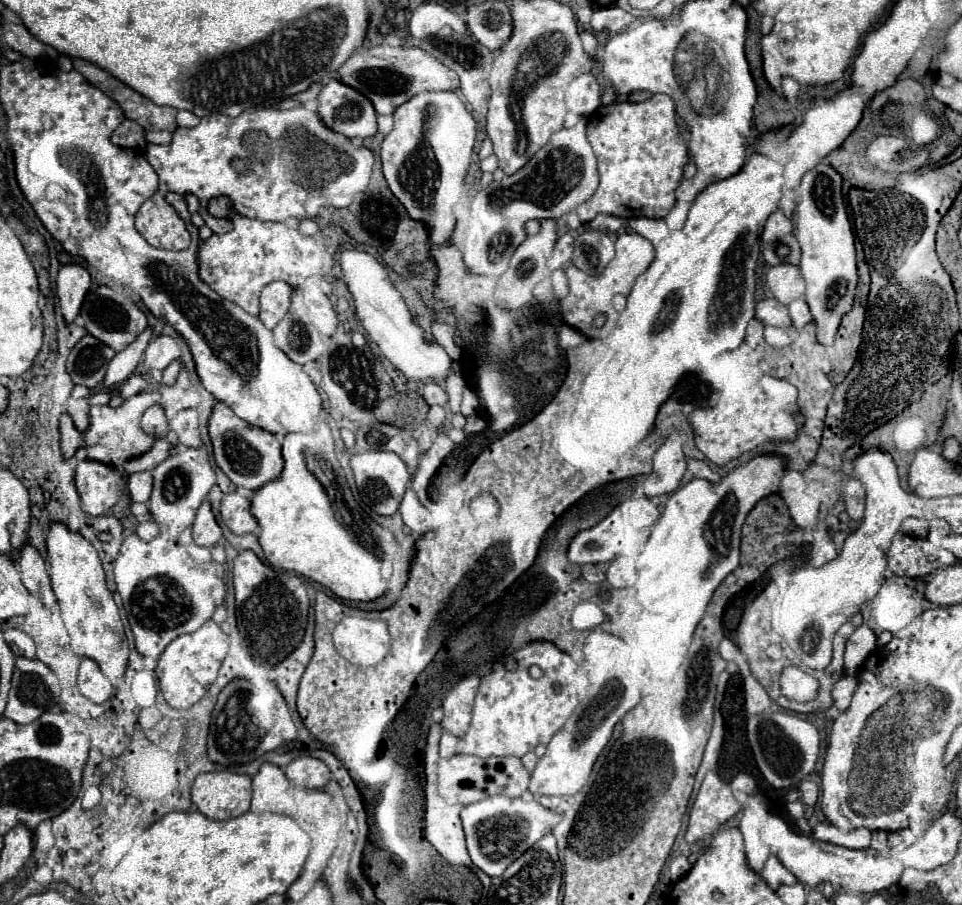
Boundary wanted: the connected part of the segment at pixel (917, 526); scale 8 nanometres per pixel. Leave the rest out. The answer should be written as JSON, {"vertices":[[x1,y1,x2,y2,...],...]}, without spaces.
{"vertices":[[907,519,907,521,903,523,903,531,905,531,907,535,925,537,925,533,927,533,927,527,925,527,925,521,911,521,911,519]]}

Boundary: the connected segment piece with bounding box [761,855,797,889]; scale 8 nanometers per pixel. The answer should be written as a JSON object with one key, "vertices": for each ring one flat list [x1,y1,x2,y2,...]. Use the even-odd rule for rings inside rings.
{"vertices":[[773,855,767,859,765,867,761,869,761,877,765,879,765,883,771,889,779,889,781,885,795,885,797,883,797,877,791,871,787,871,781,865,781,861,777,857,773,857]]}

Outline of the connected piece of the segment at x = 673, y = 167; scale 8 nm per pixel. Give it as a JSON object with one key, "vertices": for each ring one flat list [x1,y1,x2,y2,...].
{"vertices":[[653,95,649,101,631,103,631,101,615,101,611,105,599,107,587,125,587,139,599,161,599,187,593,197,577,207,577,215,581,223,589,223,595,215,615,215,623,219,633,217,655,217,663,219,671,213,675,205,675,189,683,179,683,167,689,161,685,139,679,133,675,123,675,103,669,95]]}

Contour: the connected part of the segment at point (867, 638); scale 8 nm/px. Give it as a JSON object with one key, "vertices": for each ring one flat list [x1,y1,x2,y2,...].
{"vertices":[[867,625,857,627,855,633,847,641,847,649,845,649,845,671,849,675,857,675,861,671,863,661,873,653,875,647,877,647,875,633]]}

